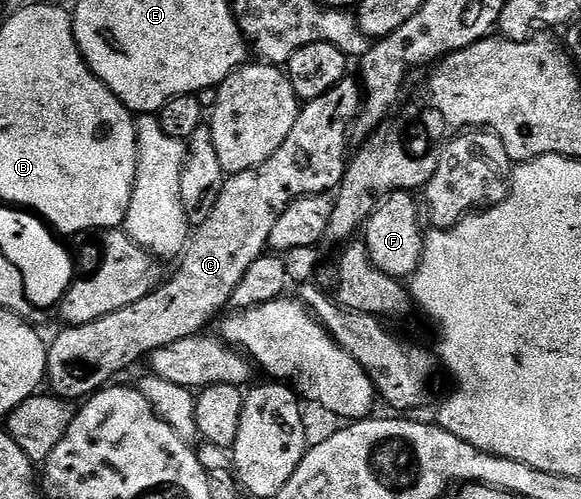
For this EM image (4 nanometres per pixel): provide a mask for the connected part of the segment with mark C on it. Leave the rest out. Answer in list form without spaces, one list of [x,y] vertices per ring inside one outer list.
[[[351,77],[343,78],[323,96],[304,102],[293,129],[289,129],[289,137],[285,137],[281,149],[277,149],[277,153],[273,153],[269,161],[253,169],[245,169],[236,175],[226,176],[217,203],[213,205],[209,217],[194,228],[195,236],[192,237],[188,247],[186,244],[178,260],[179,268],[176,269],[172,279],[170,276],[159,284],[156,291],[149,293],[149,297],[137,301],[132,307],[117,309],[117,313],[97,317],[97,321],[89,321],[85,325],[64,326],[63,332],[55,340],[50,340],[47,348],[46,382],[49,385],[51,383],[50,390],[58,398],[68,401],[86,400],[96,391],[102,391],[114,380],[111,379],[114,375],[121,374],[138,359],[146,360],[151,352],[165,345],[173,345],[173,341],[185,341],[185,337],[206,332],[215,315],[222,316],[228,310],[234,290],[241,285],[245,273],[248,273],[249,267],[268,250],[269,233],[273,233],[277,217],[281,217],[281,213],[285,213],[285,209],[293,201],[306,195],[334,192],[342,181],[349,162],[349,150],[347,151],[349,132],[359,116],[364,101],[364,92],[360,84],[355,79],[354,83],[351,79]]]

